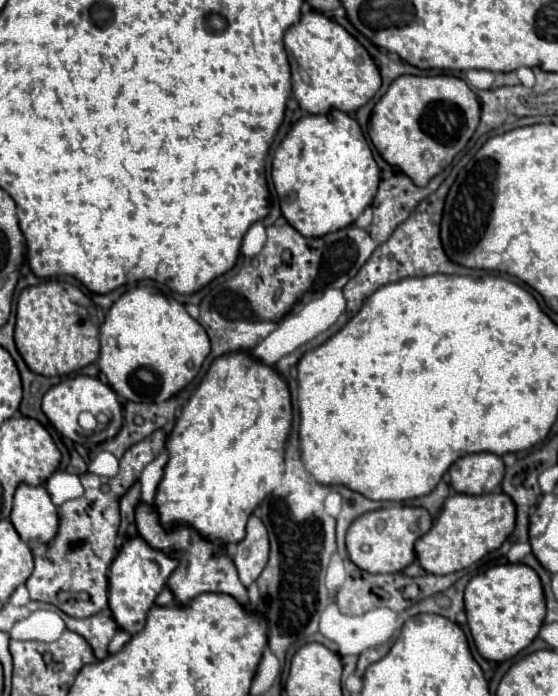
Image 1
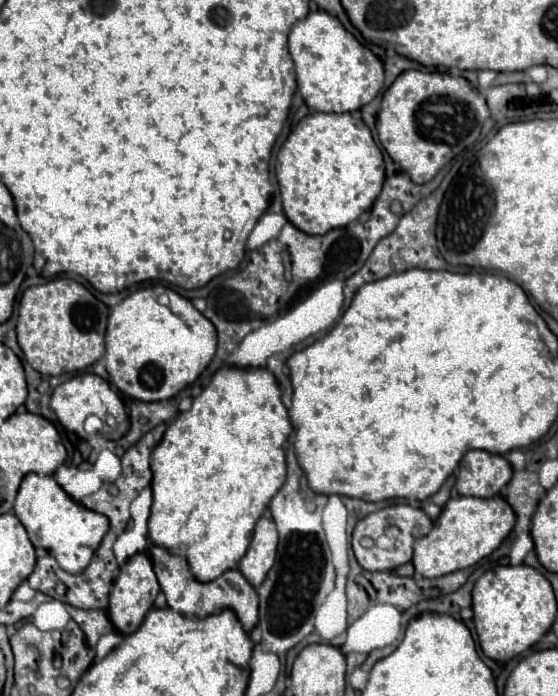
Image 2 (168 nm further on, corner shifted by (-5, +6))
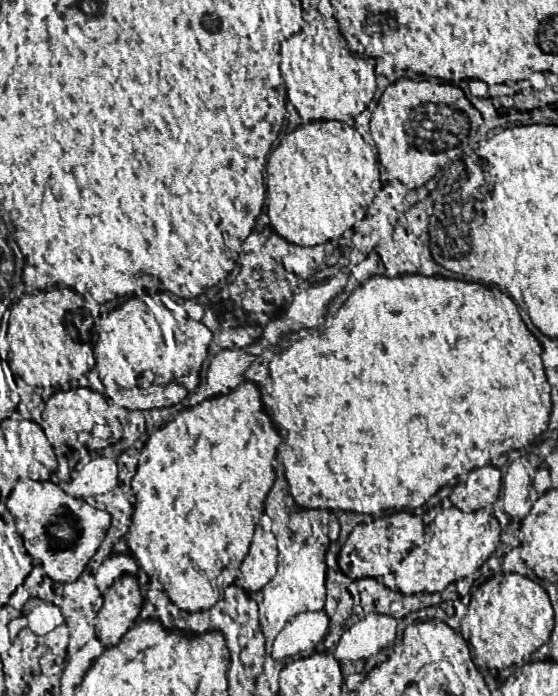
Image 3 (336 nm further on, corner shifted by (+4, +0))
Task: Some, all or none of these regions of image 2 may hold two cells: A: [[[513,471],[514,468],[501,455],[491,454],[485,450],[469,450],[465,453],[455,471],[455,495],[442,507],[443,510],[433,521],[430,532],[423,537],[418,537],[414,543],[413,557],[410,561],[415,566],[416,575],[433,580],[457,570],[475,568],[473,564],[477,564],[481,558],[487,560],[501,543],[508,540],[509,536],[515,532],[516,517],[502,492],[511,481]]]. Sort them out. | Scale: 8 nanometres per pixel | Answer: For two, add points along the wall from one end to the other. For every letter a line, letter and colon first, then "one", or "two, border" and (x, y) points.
A: two, border (455, 494), (486, 498), (501, 494)

